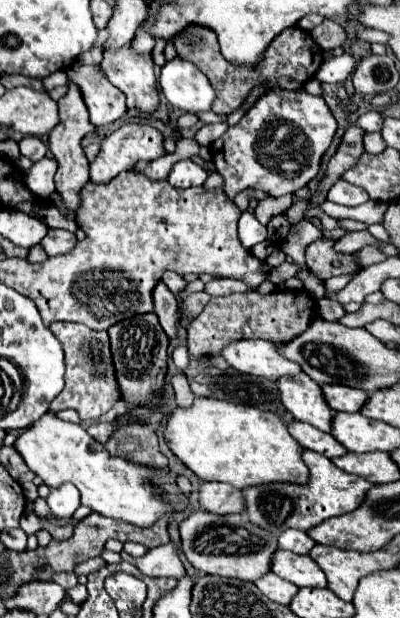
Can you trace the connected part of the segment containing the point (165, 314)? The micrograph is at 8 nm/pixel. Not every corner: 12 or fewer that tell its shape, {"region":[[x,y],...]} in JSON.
{"region":[[160,282],[154,310],[170,340],[178,338],[178,300]]}

